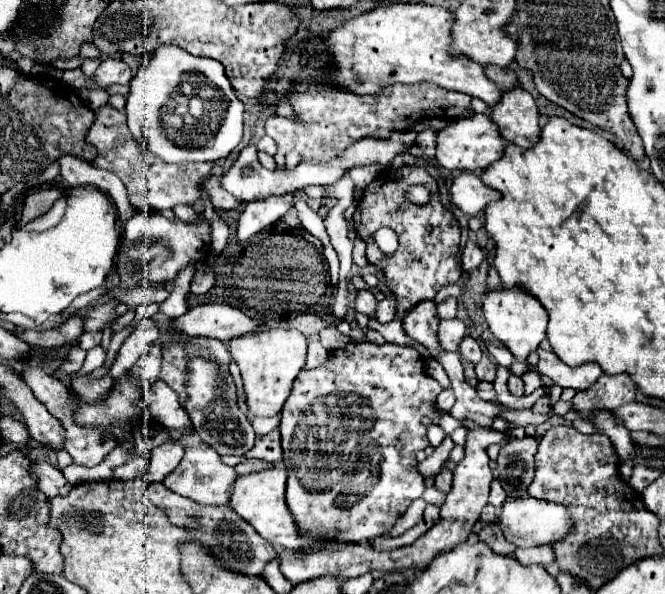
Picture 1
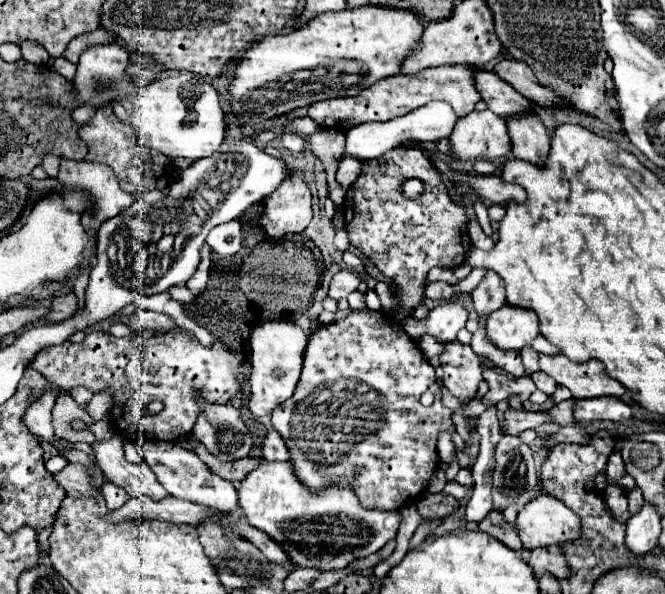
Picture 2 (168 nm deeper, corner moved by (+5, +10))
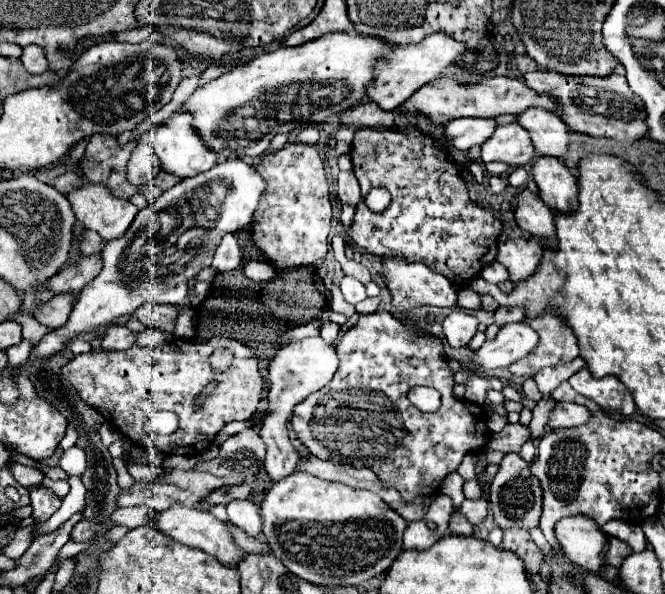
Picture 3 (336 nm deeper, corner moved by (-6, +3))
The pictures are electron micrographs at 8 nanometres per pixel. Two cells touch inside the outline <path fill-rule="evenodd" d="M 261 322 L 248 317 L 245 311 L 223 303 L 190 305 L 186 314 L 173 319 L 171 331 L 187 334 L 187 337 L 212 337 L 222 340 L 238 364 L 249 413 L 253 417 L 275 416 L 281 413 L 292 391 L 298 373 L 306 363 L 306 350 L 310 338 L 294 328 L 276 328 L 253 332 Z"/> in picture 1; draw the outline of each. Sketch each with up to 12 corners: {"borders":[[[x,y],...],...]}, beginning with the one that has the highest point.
{"borders":[[[223,303],[190,305],[171,331],[225,344],[261,322]],[[294,328],[230,339],[249,413],[281,413],[310,338]]]}

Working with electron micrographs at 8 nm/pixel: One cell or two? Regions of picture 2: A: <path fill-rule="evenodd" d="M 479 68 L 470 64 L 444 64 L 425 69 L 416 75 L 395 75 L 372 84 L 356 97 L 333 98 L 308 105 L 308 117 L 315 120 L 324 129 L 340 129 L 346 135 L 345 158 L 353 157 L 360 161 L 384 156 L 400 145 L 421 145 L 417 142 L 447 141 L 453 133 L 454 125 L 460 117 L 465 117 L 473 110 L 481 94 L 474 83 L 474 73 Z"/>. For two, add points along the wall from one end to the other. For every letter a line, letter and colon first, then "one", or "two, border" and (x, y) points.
A: two, border (459, 117), (445, 101), (432, 100), (392, 119), (356, 123), (345, 132)

